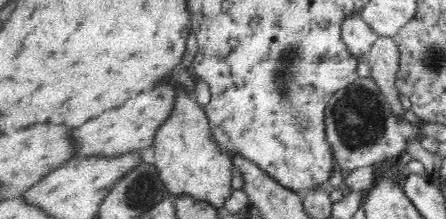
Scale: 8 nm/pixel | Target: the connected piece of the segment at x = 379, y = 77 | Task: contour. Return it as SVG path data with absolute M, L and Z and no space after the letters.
M379 36L365 57L372 68L371 78L376 82L386 100L392 106L394 114L404 114L399 93L396 90L396 80L400 68L400 54L393 37Z

